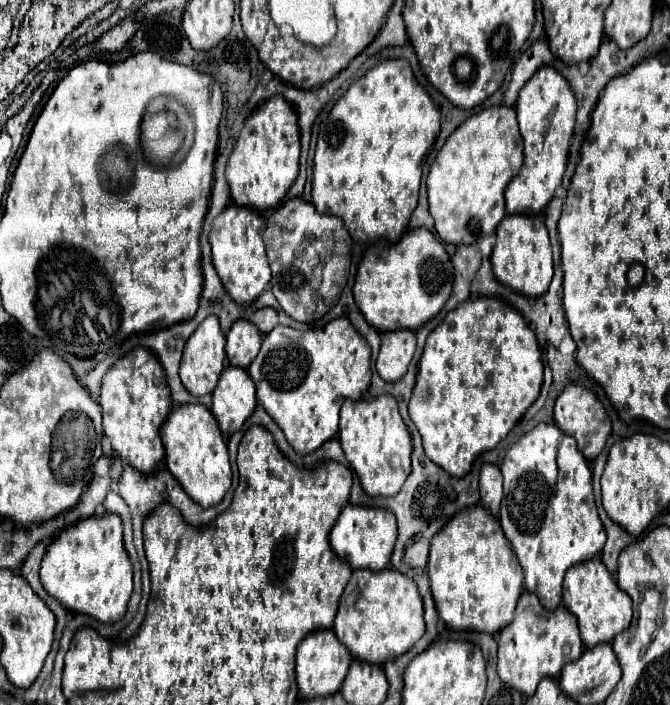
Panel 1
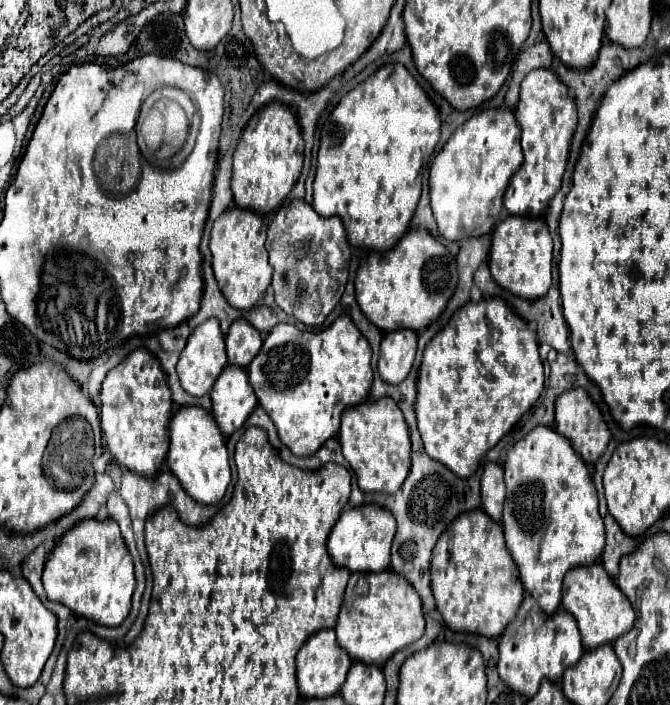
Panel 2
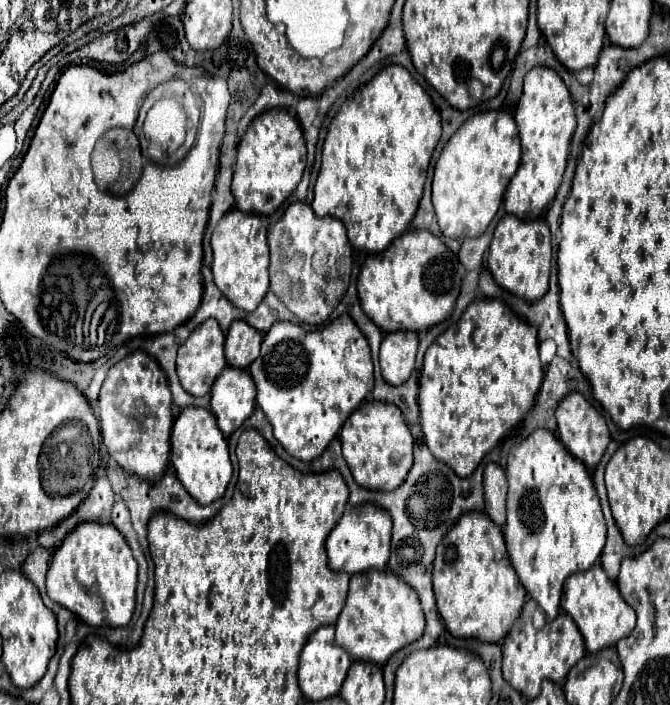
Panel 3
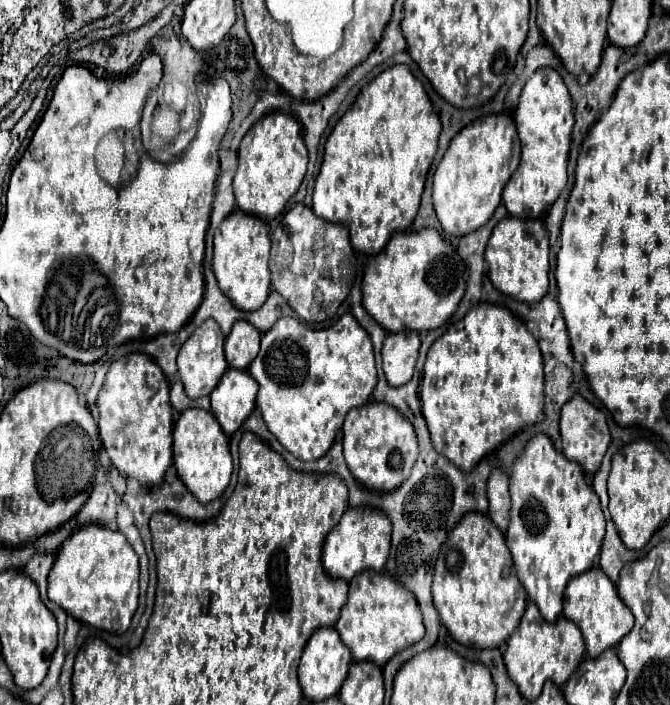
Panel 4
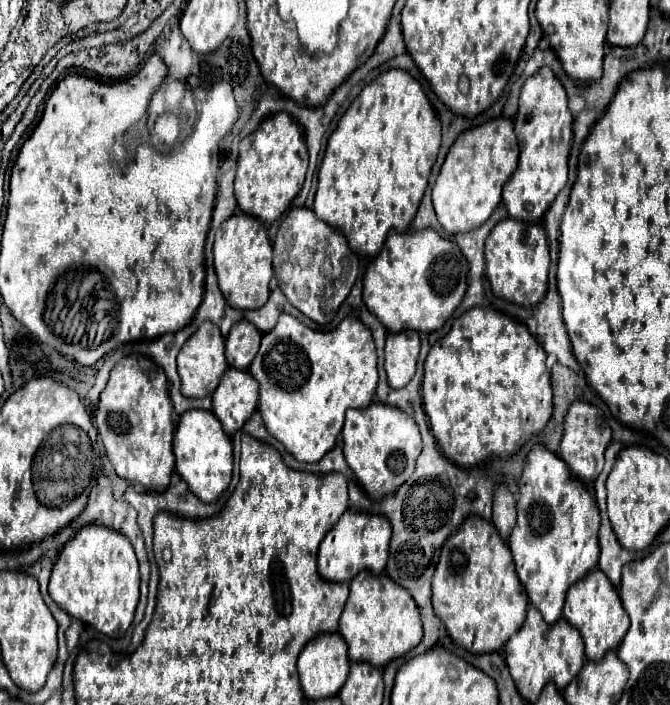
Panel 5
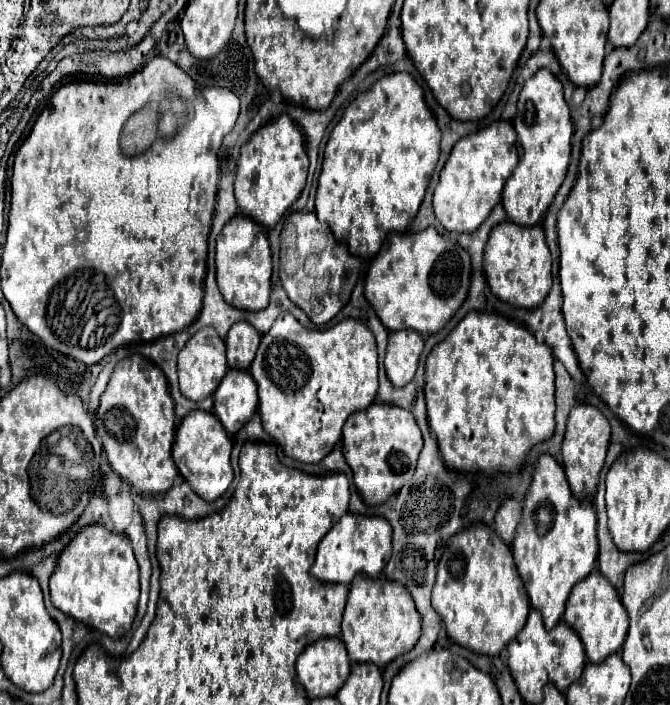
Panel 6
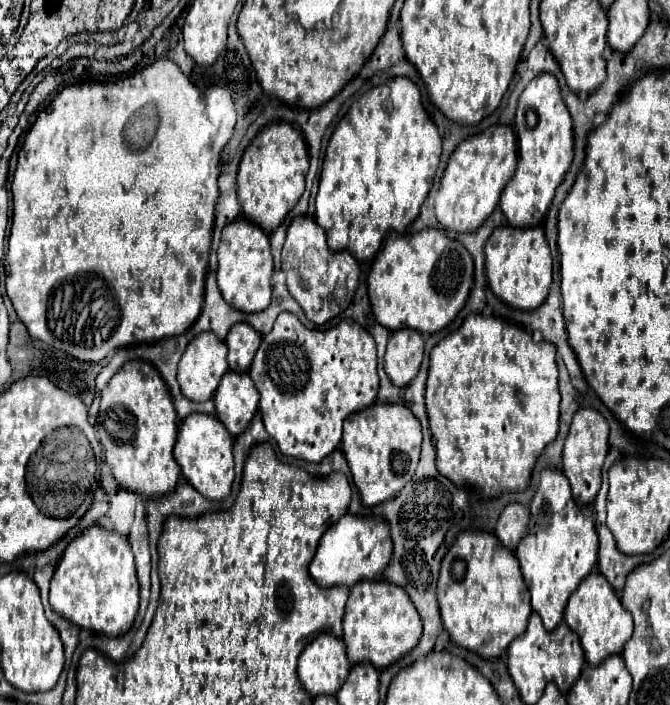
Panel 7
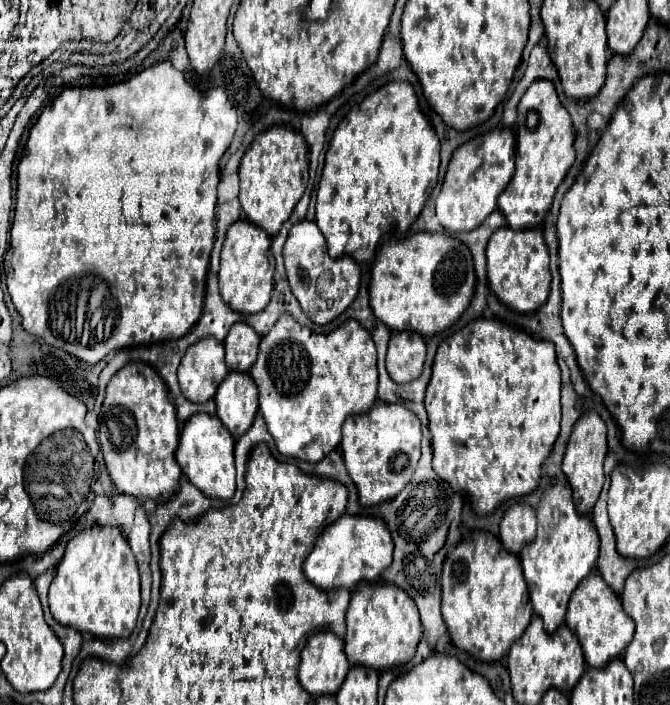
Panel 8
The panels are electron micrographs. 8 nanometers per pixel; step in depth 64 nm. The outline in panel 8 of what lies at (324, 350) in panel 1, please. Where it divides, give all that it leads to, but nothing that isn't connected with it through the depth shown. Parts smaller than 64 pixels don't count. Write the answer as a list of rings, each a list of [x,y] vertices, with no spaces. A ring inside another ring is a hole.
[[[280,316],[272,332],[262,338],[256,364],[250,368],[250,376],[258,386],[260,412],[264,416],[268,432],[276,442],[278,452],[306,462],[320,462],[340,444],[340,430],[346,416],[368,412],[376,400],[376,346],[372,336],[356,320],[346,320],[330,334],[316,334],[292,320],[292,316]]]

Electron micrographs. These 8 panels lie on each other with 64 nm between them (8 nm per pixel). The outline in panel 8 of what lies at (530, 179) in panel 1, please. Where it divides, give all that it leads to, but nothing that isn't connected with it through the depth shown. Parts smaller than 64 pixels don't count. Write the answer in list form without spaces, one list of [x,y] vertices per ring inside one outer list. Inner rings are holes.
[[[534,80],[518,104],[518,120],[514,124],[518,140],[516,172],[506,190],[498,198],[498,208],[514,230],[540,228],[552,206],[552,198],[568,168],[574,162],[574,128],[570,114],[560,104],[556,88],[550,80]]]

